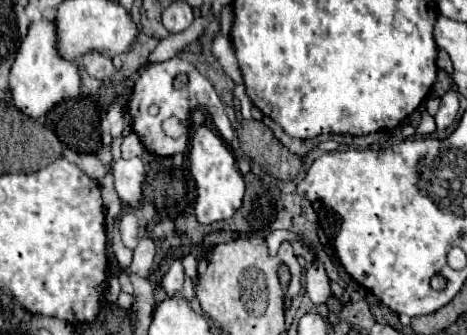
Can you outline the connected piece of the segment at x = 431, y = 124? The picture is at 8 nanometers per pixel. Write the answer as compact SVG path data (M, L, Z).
M424 112L422 114L419 126L417 126L416 128L416 134L429 135L434 133L435 131L436 131L436 123L434 117Z

